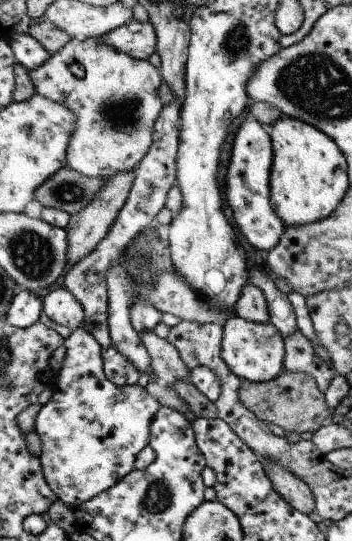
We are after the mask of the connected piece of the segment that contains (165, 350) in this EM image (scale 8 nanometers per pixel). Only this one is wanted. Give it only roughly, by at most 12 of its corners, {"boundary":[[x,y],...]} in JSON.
{"boundary":[[149,330],[138,335],[160,382],[190,376],[177,349]]}

